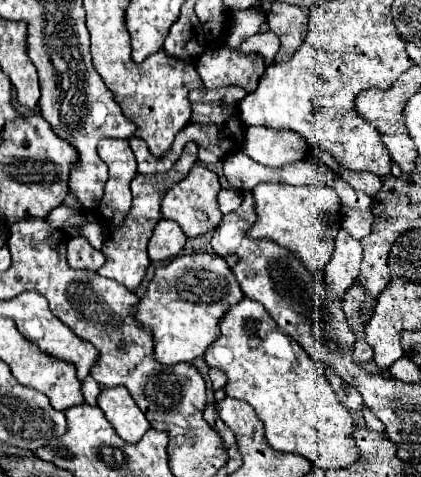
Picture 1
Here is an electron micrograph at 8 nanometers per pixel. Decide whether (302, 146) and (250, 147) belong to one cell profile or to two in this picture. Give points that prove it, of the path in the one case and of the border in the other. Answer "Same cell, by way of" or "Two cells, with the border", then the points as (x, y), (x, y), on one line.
Same cell, by way of (276, 138)

